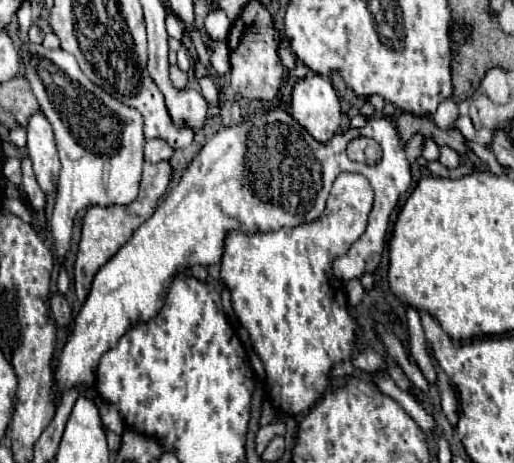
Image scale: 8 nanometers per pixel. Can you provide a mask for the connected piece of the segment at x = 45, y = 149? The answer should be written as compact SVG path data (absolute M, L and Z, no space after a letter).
M35 112L27 124L27 154L33 162L37 182L45 194L53 192L59 176L59 156L53 140L53 130L41 112Z

